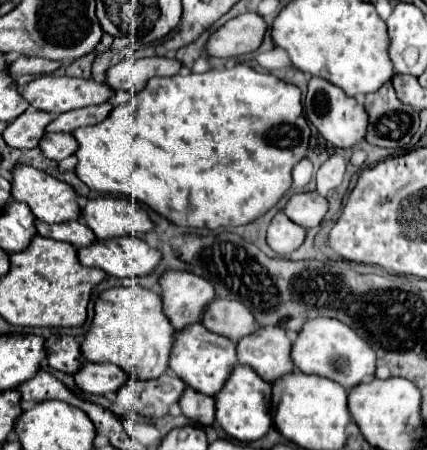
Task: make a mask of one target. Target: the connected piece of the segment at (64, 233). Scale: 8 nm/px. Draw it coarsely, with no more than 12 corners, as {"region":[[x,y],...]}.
{"region":[[37,221],[37,231],[55,241],[89,247],[95,233],[83,225]]}

